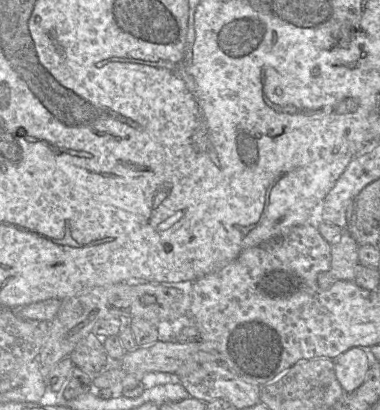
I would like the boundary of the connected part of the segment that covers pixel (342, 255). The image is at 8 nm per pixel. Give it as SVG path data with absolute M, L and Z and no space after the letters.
M347 231L331 244L331 274L342 281L354 282L358 261L359 245Z

